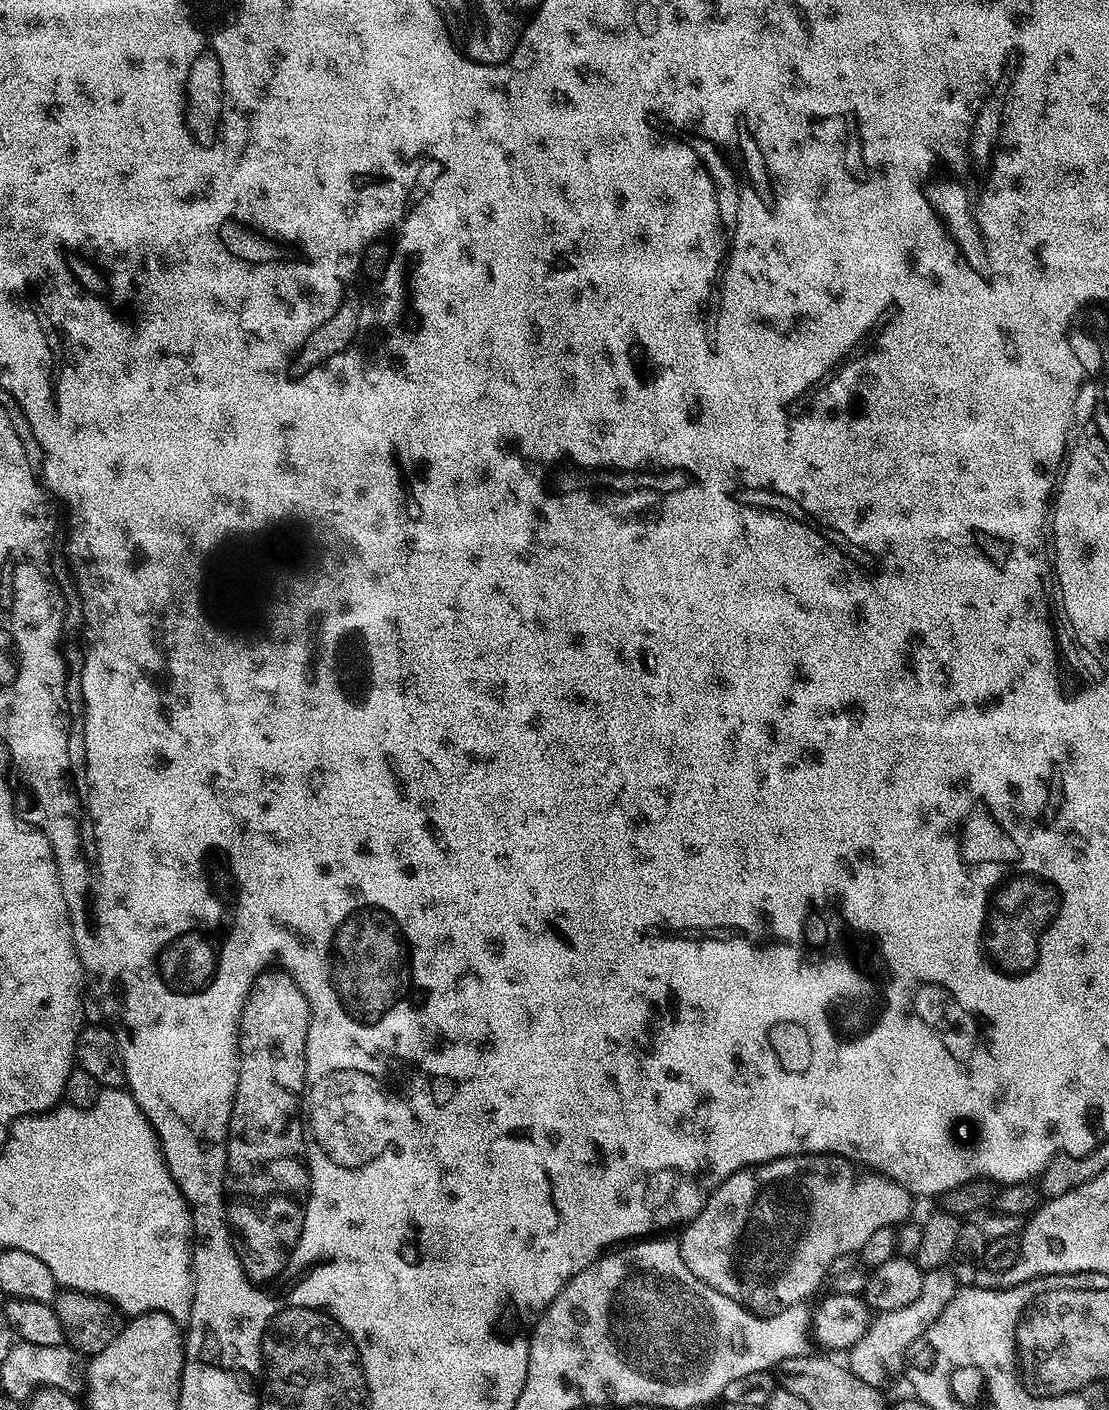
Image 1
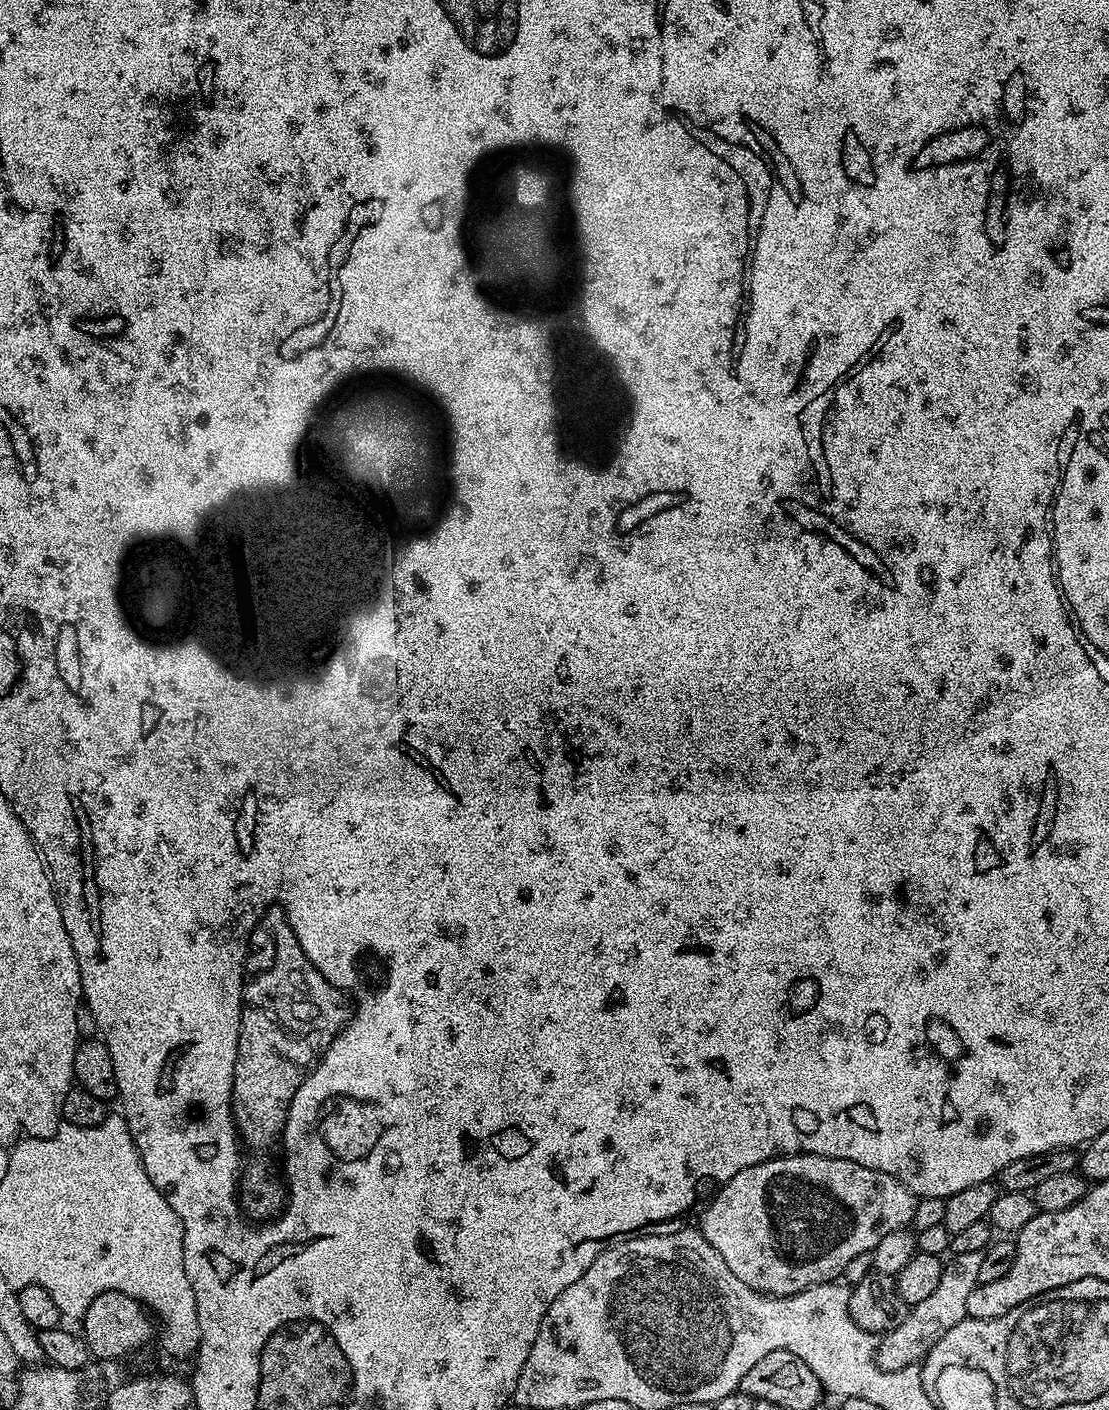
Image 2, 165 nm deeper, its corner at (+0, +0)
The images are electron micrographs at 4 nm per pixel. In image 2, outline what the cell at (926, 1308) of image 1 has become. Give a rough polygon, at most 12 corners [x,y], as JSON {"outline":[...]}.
{"outline":[[955,1254],[938,1290],[876,1345],[876,1365],[919,1365],[958,1322],[983,1255]]}

